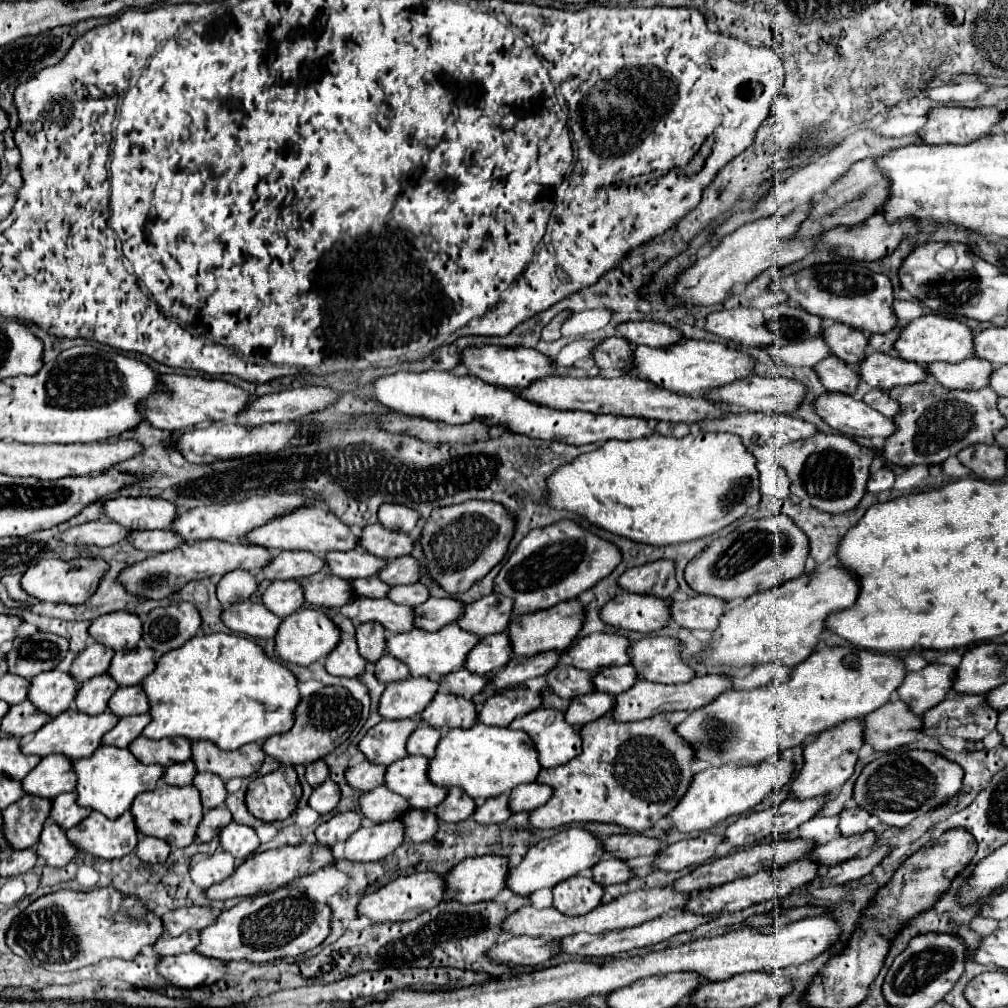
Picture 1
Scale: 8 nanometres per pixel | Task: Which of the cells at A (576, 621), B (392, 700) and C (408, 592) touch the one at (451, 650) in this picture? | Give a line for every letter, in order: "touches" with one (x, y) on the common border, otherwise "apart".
A: apart
B: touches (423, 676)
C: apart

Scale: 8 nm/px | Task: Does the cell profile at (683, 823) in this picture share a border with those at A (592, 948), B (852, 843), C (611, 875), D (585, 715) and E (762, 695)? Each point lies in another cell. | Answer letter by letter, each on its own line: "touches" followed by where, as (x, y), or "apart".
A: apart
B: apart
C: apart
D: apart
E: touches (733, 764)

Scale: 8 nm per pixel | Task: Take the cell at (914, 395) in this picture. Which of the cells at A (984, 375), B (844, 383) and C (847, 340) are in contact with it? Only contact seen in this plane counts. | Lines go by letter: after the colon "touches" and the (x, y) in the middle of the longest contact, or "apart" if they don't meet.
A: touches (956, 388)
B: apart
C: apart

